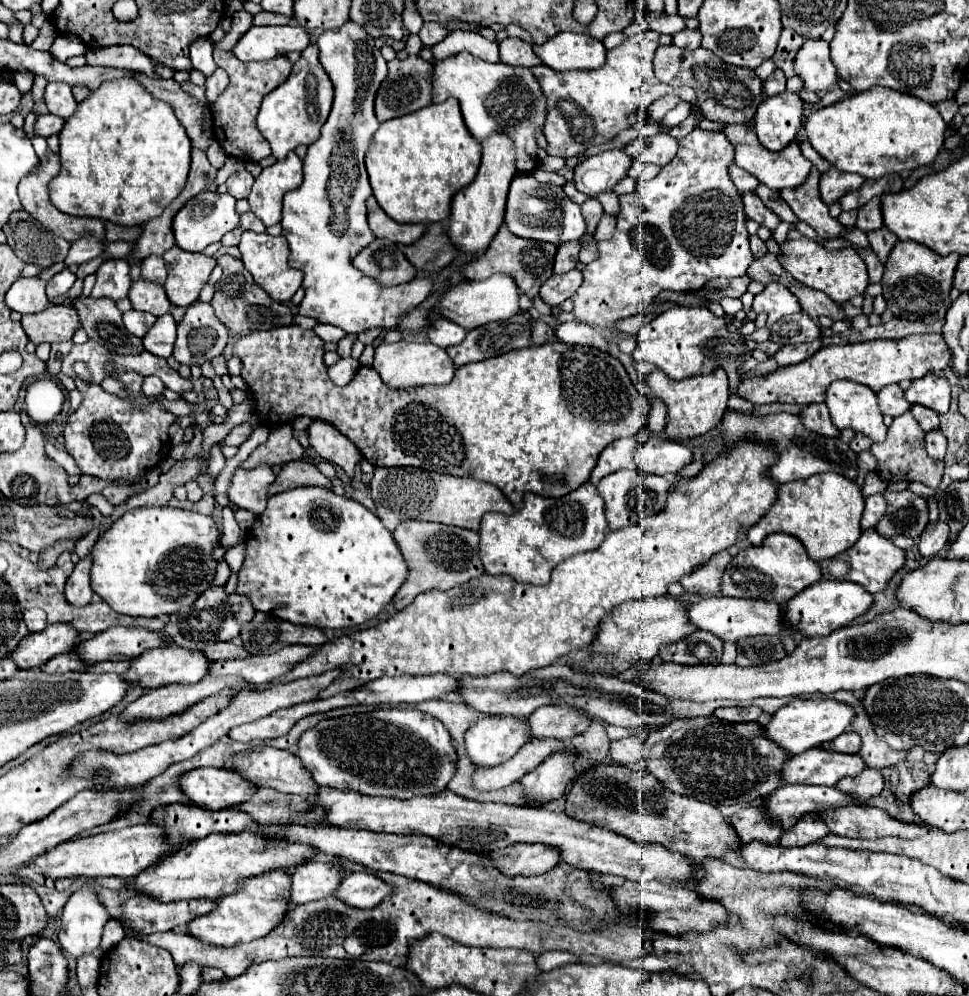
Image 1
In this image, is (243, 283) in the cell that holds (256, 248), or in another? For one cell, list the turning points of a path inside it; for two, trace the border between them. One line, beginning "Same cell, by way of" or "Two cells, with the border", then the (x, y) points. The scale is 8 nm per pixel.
Two cells, with the border (241, 260), (244, 263), (244, 267), (252, 274), (254, 281), (272, 299), (280, 301), (280, 303), (286, 302)

